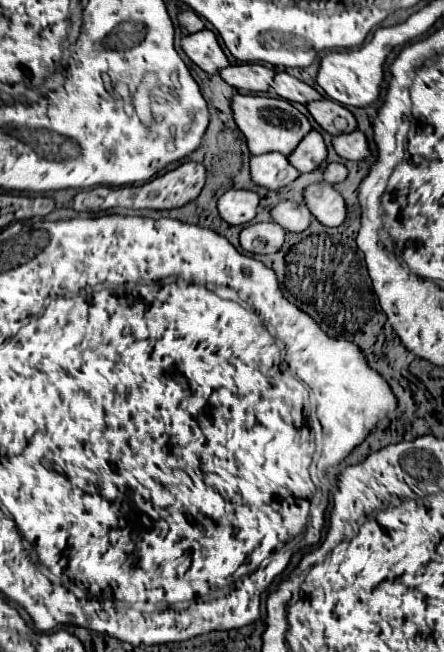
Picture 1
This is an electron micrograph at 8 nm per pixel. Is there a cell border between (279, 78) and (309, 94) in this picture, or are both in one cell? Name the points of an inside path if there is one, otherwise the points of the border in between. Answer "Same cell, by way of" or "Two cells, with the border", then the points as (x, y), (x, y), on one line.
Same cell, by way of (293, 84)

